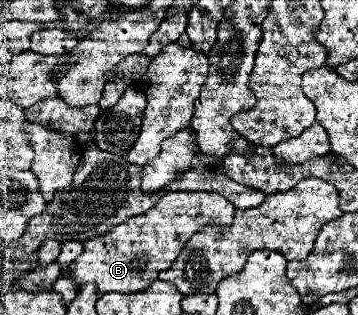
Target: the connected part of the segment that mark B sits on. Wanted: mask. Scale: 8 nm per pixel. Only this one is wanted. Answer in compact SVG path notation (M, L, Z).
M166 192L146 214L134 216L104 236L84 242L84 252L70 264L70 276L76 284L94 282L104 292L134 294L144 292L162 270L168 270L184 244L208 224L230 226L234 220L234 204L216 192Z

